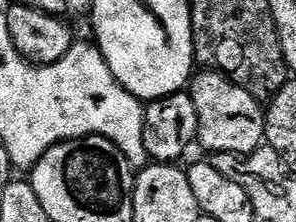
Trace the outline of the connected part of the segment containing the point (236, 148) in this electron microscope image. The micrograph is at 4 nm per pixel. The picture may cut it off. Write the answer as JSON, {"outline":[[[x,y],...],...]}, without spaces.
{"outline":[[[199,73],[189,83],[191,99],[193,104],[197,104],[198,145],[203,145],[211,154],[252,154],[258,150],[267,136],[267,115],[260,99],[245,92],[245,88],[236,82],[230,82],[223,74]]]}

